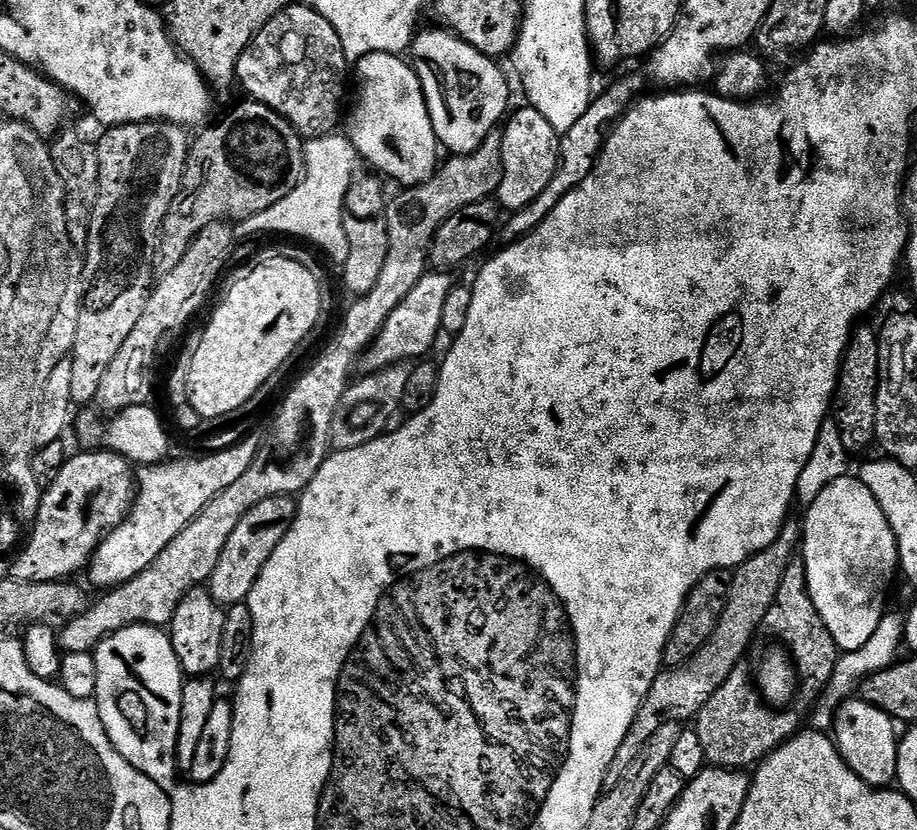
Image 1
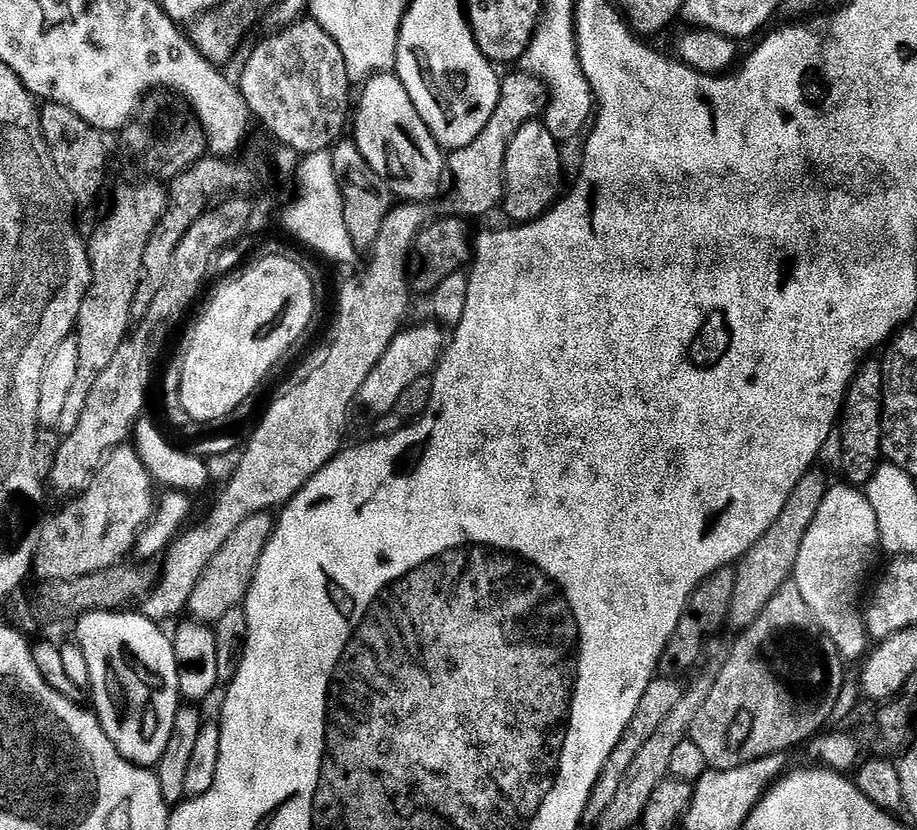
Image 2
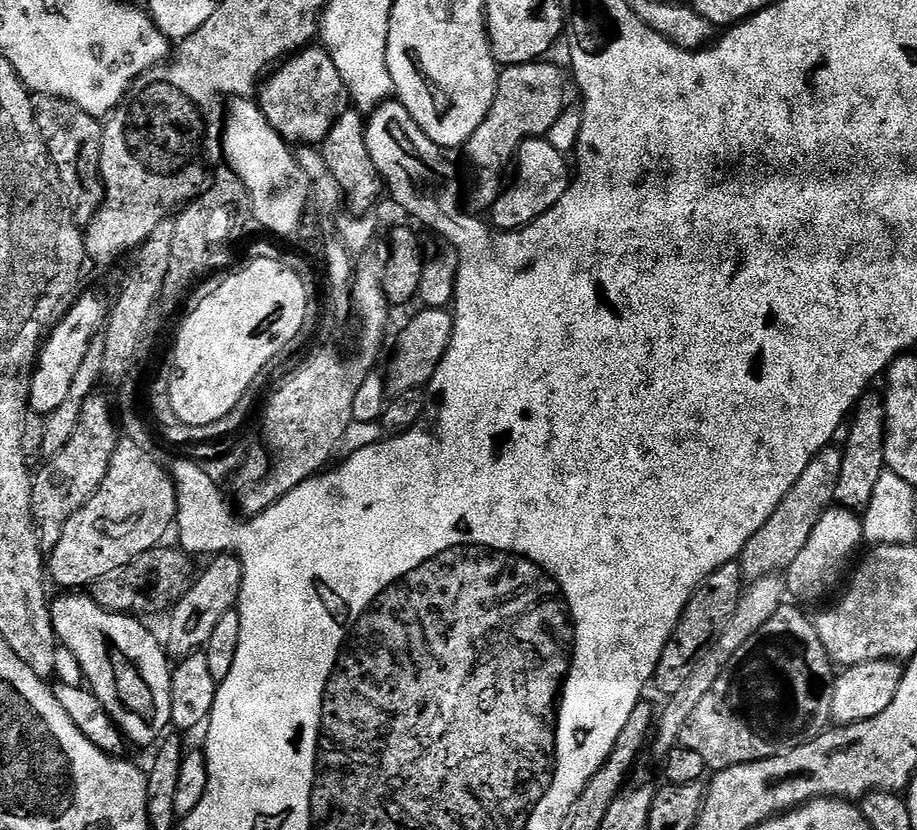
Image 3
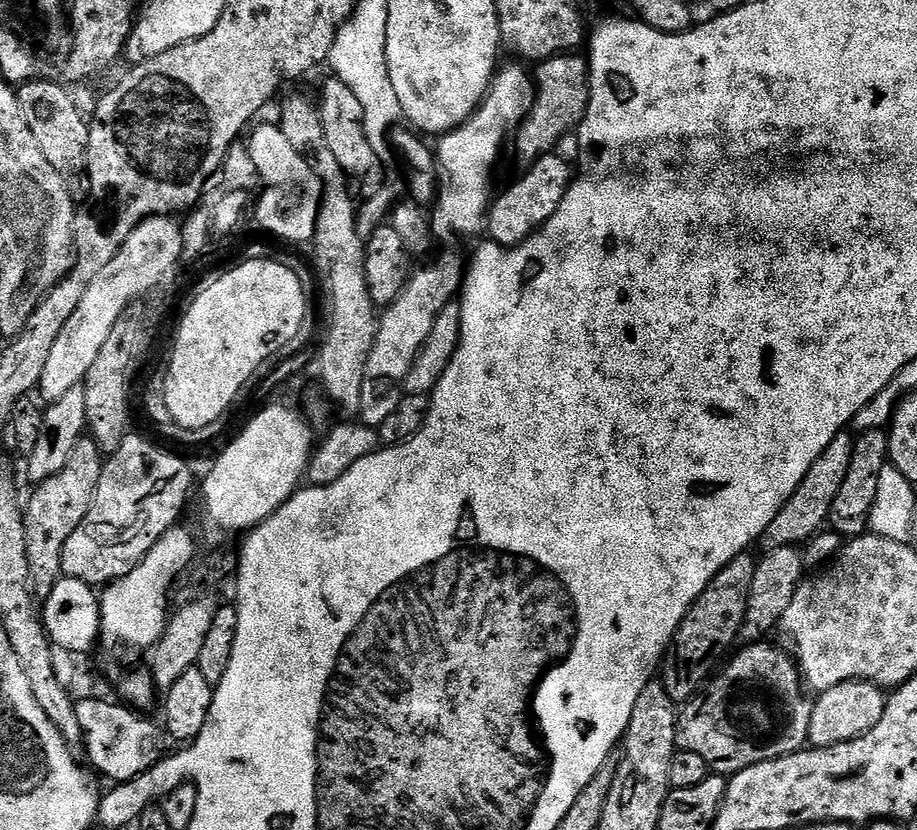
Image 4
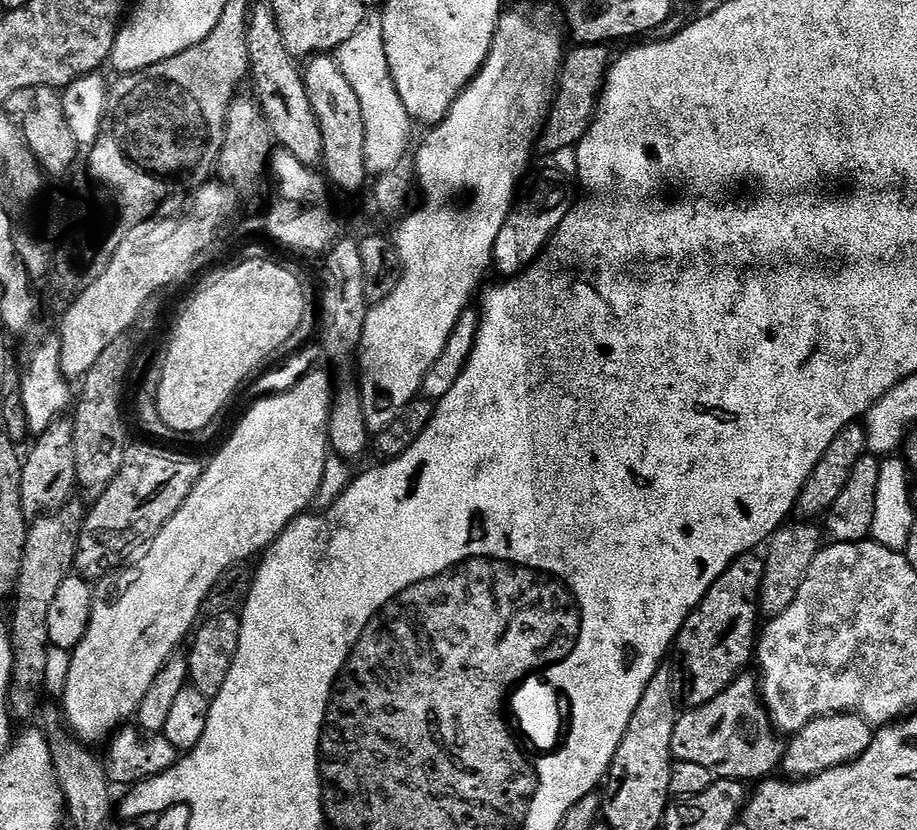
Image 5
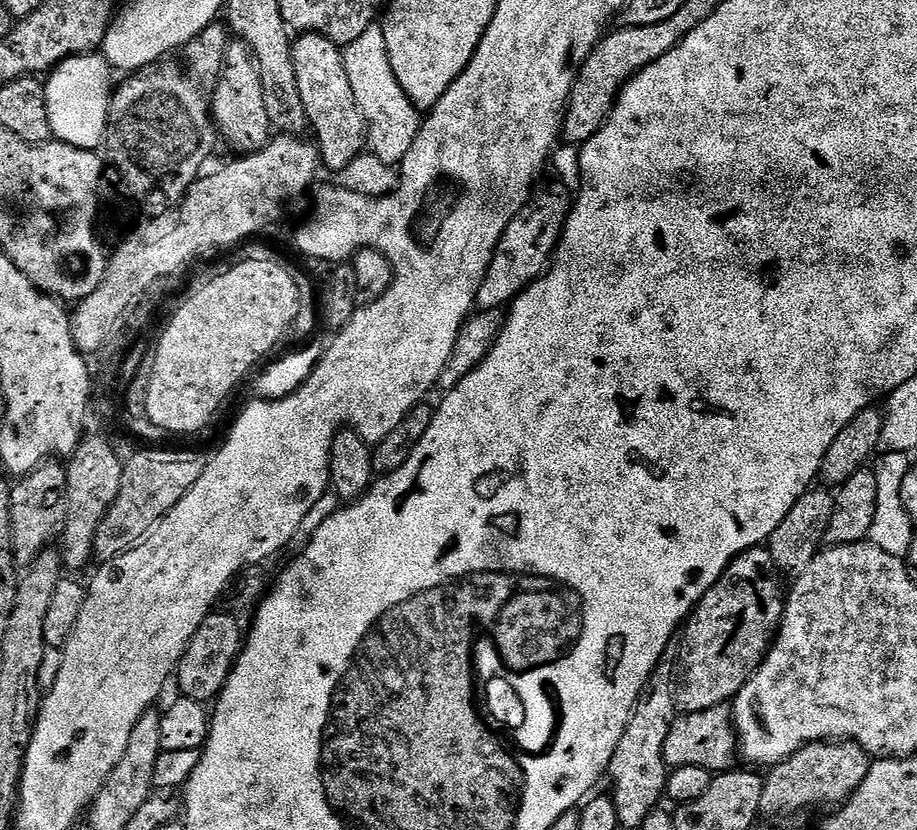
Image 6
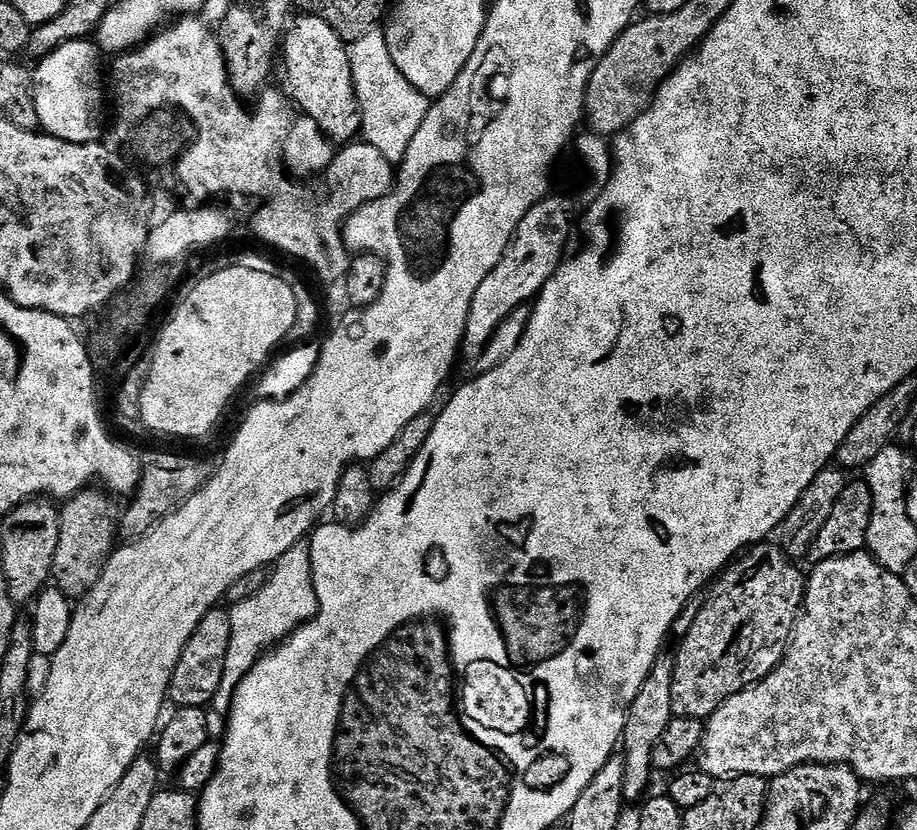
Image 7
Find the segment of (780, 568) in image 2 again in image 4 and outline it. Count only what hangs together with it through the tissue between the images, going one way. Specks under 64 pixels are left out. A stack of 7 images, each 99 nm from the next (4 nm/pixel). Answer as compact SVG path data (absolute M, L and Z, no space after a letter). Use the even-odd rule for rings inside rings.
M841 434L834 438L834 442L830 442L830 446L826 446L826 450L822 450L822 454L818 454L818 462L814 462L814 466L810 466L810 470L806 474L806 478L802 478L798 490L794 490L794 494L784 503L782 510L778 510L774 522L770 522L766 536L767 539L773 540L771 542L773 545L803 545L828 524L828 511L830 506L834 506L834 498L838 498L838 490L842 490L842 481L846 479L846 470L850 470L850 458L854 458L855 445L855 439L851 435Z

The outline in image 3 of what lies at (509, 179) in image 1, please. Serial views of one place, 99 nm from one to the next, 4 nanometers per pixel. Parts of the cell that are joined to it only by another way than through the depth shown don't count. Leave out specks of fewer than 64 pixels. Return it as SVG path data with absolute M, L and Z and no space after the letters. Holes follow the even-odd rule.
M533 138L525 140L520 145L518 159L514 164L514 176L516 181L512 189L507 189L506 194L492 205L490 209L490 224L493 229L501 232L516 232L519 228L525 228L528 224L546 214L566 194L570 183L570 164L566 161L565 153L559 152L546 138Z

